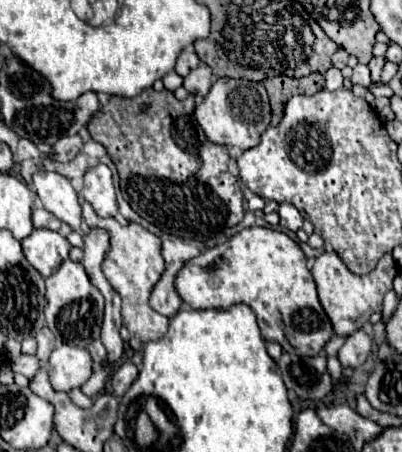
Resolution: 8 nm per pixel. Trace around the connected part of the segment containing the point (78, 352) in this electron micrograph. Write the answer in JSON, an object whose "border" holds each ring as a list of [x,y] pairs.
{"border":[[[63,344],[51,352],[49,380],[55,390],[69,392],[83,386],[91,376],[91,356],[87,350]]]}

